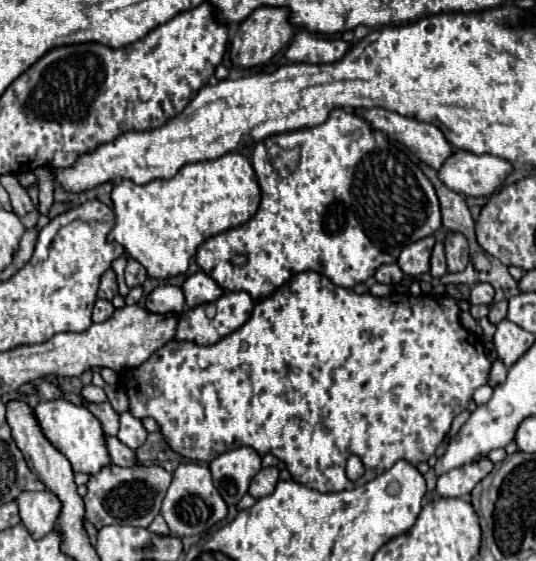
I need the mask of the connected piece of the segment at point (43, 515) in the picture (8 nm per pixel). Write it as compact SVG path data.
M24 491L16 503L20 507L20 519L34 539L42 539L54 529L60 513L56 495L50 495L50 491Z

